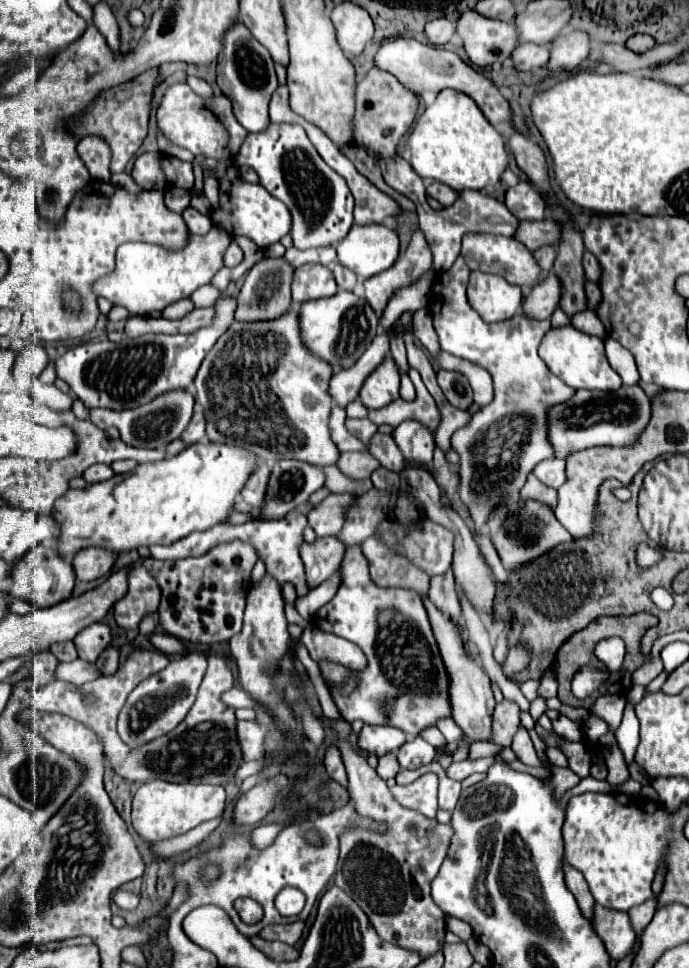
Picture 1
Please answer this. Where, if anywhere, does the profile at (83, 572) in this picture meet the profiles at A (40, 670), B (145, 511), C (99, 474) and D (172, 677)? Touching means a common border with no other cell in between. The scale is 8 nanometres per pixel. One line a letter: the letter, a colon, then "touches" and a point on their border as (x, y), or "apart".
A: apart
B: touches (95, 546)
C: apart
D: apart

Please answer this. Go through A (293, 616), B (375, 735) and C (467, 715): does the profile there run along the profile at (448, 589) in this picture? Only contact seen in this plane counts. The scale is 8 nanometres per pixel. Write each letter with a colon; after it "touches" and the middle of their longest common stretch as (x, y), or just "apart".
A: apart
B: apart
C: touches (442, 613)

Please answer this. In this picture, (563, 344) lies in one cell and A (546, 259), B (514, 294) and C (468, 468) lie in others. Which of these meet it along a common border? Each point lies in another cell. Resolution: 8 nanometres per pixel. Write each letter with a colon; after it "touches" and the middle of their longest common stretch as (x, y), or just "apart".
A: apart
B: apart
C: touches (548, 367)

